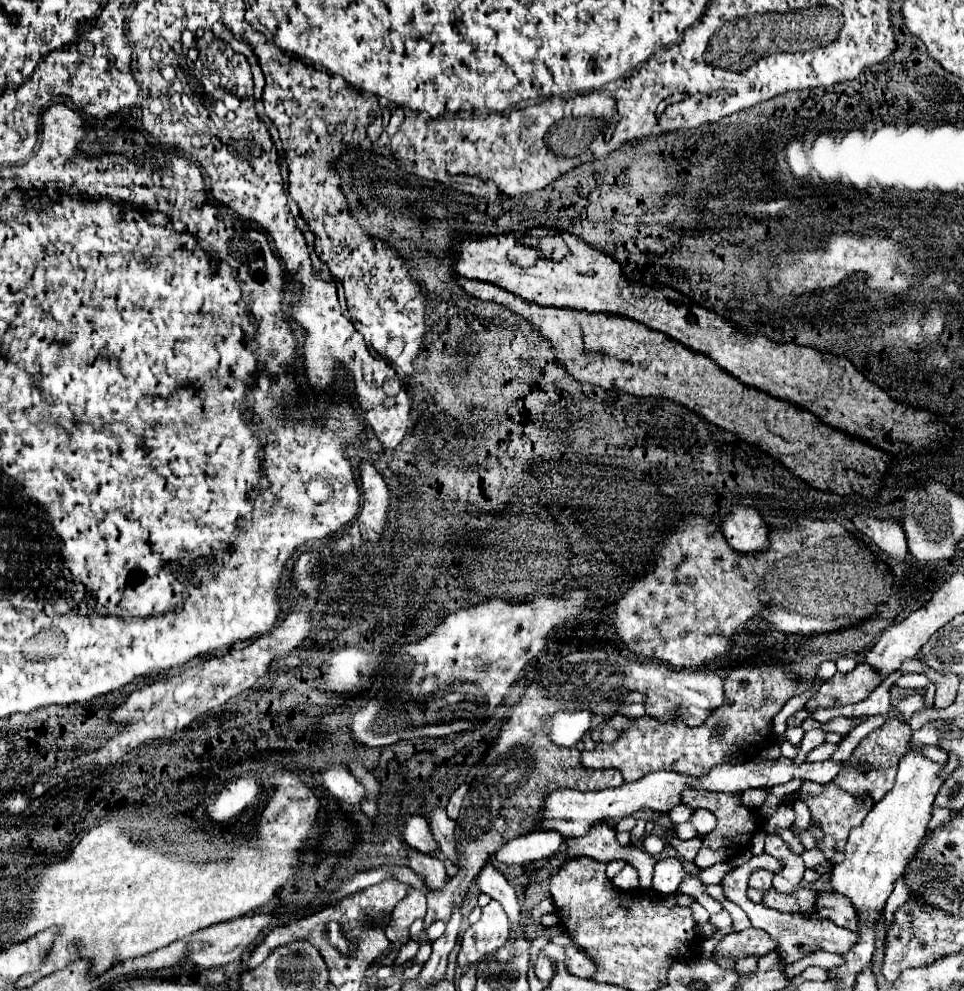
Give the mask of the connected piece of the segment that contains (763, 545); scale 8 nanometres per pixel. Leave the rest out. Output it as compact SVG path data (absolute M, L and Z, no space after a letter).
M734 506L732 514L724 518L724 538L740 554L764 552L770 546L770 542L768 542L768 524L762 520L762 516L754 508L746 508L746 506Z

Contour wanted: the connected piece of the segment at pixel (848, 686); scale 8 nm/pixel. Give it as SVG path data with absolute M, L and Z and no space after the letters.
M860 662L850 674L846 674L846 684L834 684L826 682L822 688L814 694L814 698L806 704L806 710L812 712L816 706L826 706L832 708L836 702L838 704L850 704L850 702L860 702L870 696L874 688L878 688L886 678L866 662Z

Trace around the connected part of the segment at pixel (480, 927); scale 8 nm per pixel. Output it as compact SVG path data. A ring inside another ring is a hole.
M490 900L488 906L482 908L482 918L474 926L470 926L464 934L458 962L462 966L470 966L494 950L502 948L510 934L510 922L500 902Z

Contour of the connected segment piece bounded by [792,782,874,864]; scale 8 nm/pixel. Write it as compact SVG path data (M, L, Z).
M832 782L824 784L824 792L818 794L818 796L810 796L810 794L804 794L802 790L798 790L798 792L792 794L792 798L794 800L798 798L798 800L806 802L806 806L810 808L812 822L816 822L822 828L822 832L824 832L824 840L820 842L822 856L828 862L832 862L832 864L836 864L836 862L840 862L840 858L844 858L844 846L846 846L846 840L848 840L850 830L854 826L858 826L864 820L864 814L868 814L868 810L872 810L872 806L874 806L872 798L860 800L860 798L848 794L846 790L842 790L840 786L836 786Z

